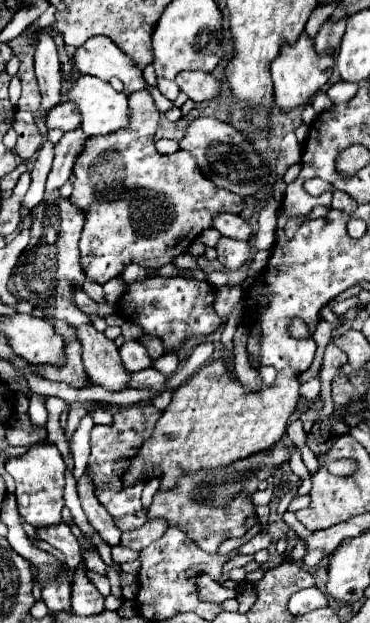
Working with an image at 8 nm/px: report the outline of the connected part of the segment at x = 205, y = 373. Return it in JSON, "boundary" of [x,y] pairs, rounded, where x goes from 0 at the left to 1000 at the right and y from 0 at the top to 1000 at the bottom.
{"boundary":[[[603,576],[549,586],[516,608],[468,628],[457,653],[430,669],[414,698],[386,711],[354,750],[332,762],[332,778],[365,778],[376,769],[430,769],[430,785],[457,788],[500,762],[538,756],[592,756],[678,727],[732,721],[770,695],[776,673],[808,640],[803,599],[770,592],[749,599],[738,618],[705,618],[695,628],[651,621]]]}

